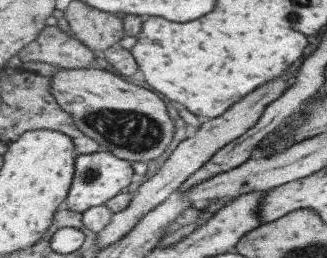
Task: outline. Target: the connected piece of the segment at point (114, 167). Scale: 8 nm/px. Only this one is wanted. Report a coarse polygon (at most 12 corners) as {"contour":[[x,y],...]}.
{"contour":[[78,154],[68,210],[81,214],[132,185],[130,160]]}

